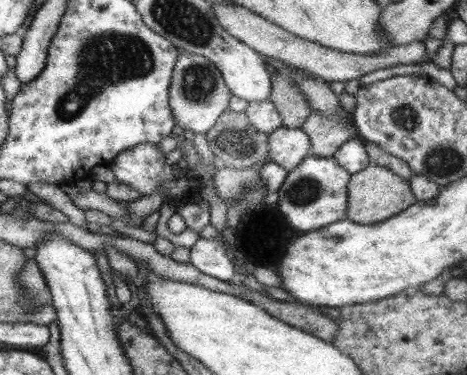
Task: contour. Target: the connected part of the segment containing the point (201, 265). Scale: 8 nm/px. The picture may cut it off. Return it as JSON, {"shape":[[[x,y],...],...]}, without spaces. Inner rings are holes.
{"shape":[[[198,238],[189,248],[189,262],[202,274],[221,281],[235,280],[230,254],[222,242]]]}

